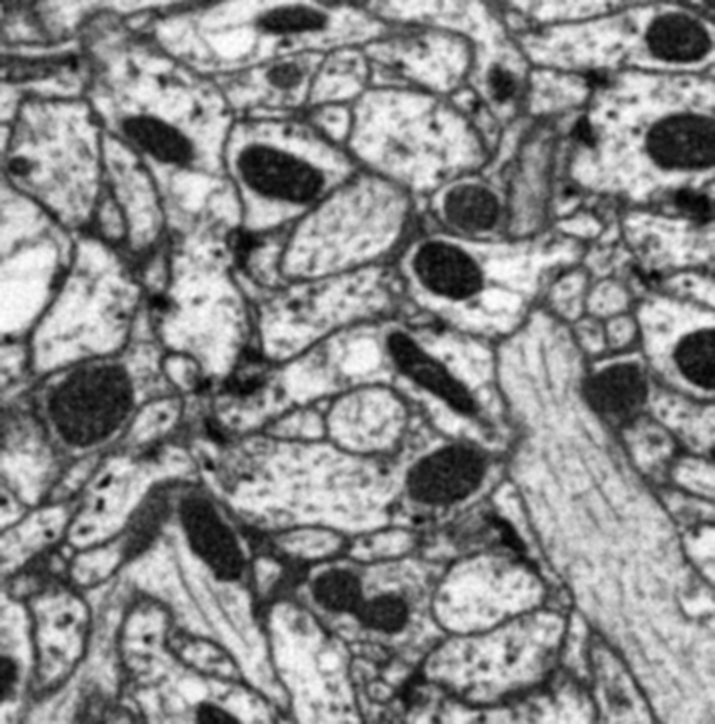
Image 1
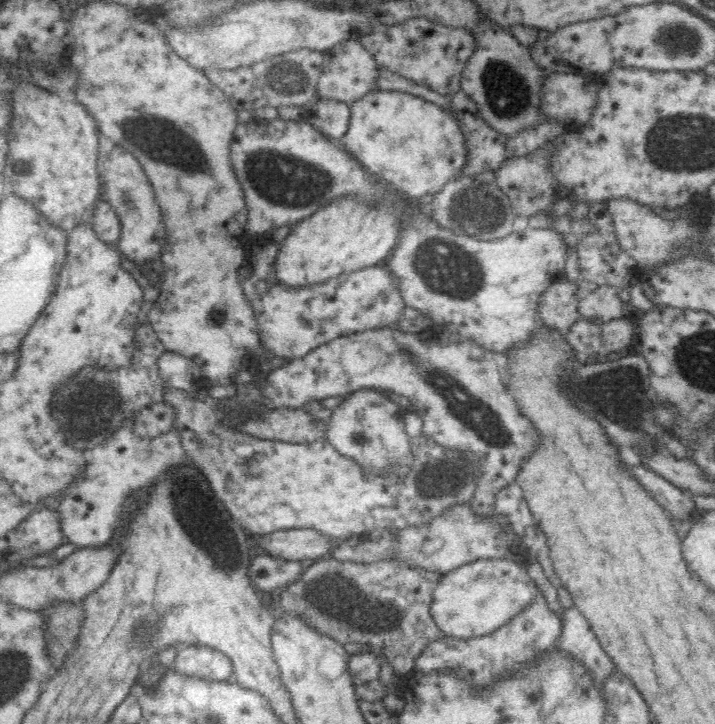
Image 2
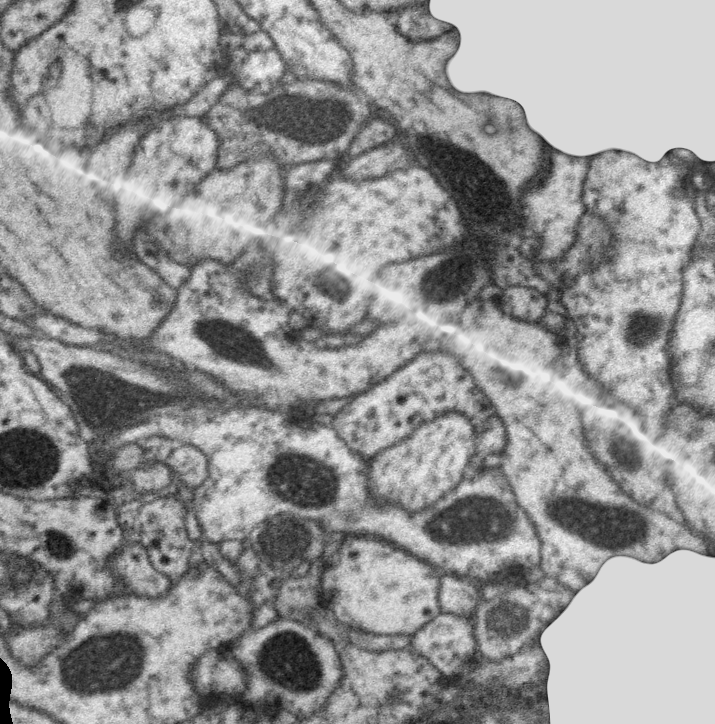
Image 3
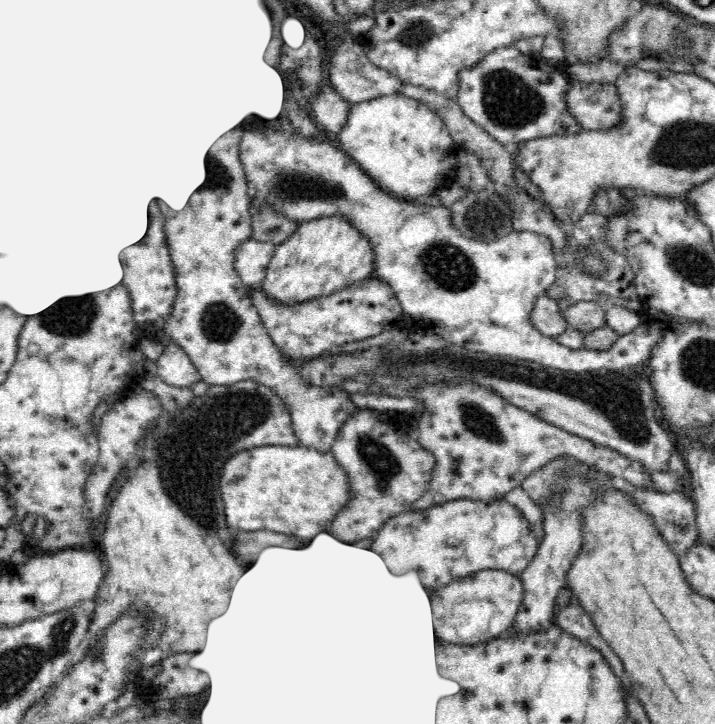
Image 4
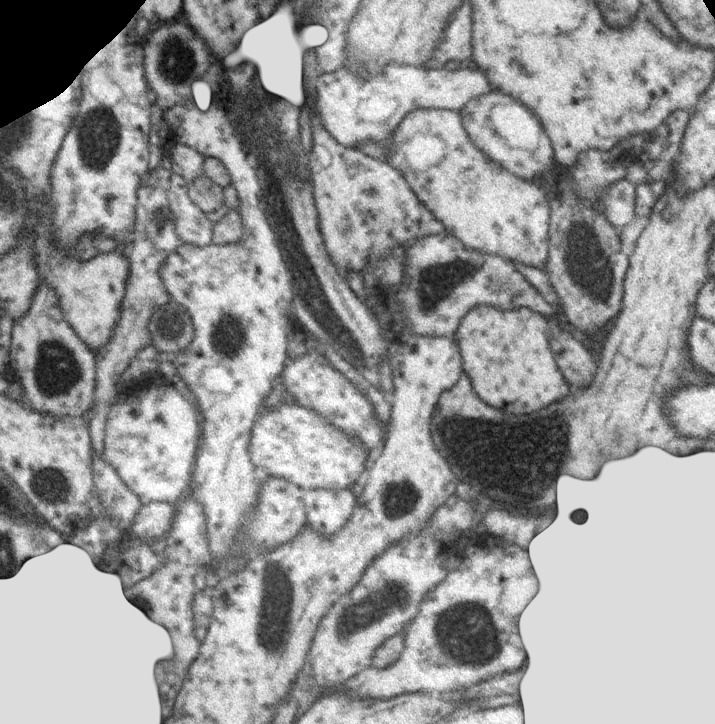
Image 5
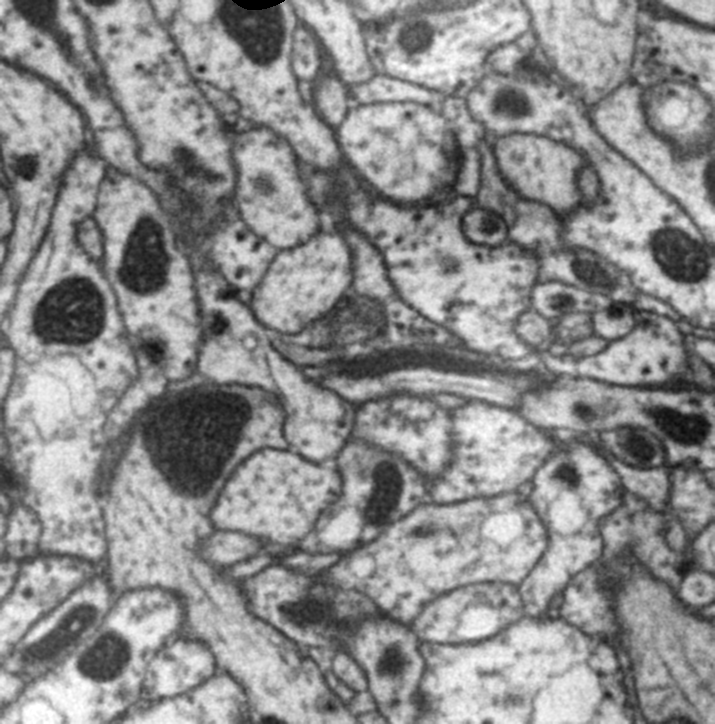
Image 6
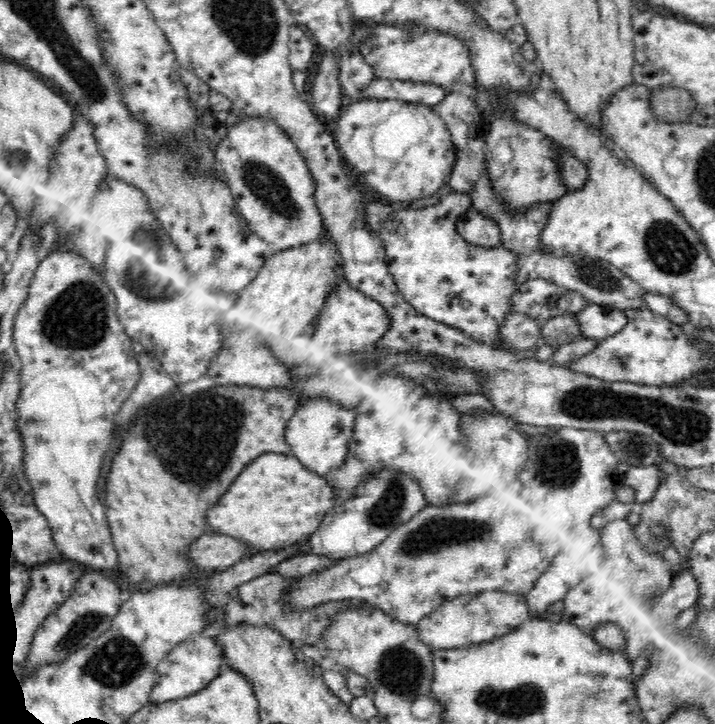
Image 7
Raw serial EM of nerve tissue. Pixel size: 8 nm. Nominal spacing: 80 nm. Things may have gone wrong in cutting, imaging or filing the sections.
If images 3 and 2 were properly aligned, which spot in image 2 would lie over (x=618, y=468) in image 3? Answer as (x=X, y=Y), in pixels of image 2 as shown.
(x=140, y=195)

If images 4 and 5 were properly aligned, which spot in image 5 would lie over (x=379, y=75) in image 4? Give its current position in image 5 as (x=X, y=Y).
(x=102, y=495)

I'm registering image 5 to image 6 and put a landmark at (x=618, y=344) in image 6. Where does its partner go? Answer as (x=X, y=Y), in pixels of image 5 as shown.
(x=205, y=150)

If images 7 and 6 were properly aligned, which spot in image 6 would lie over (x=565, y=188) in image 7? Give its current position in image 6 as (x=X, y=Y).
(x=570, y=192)

